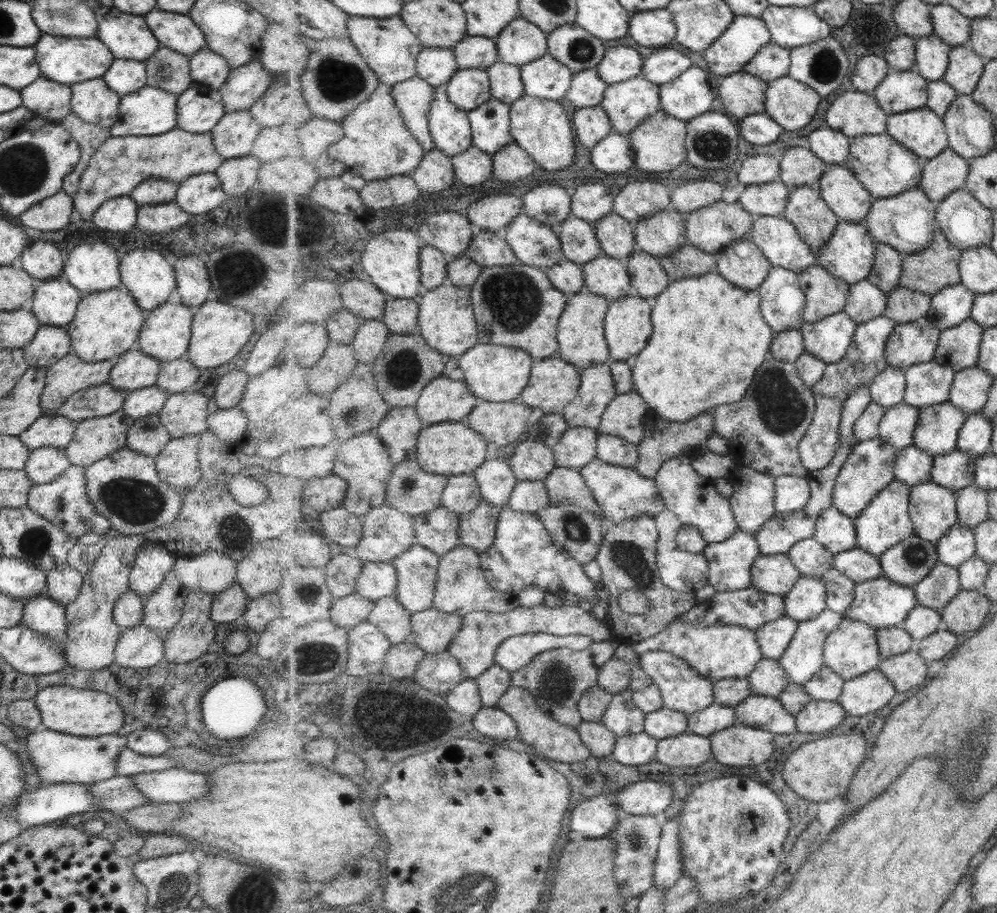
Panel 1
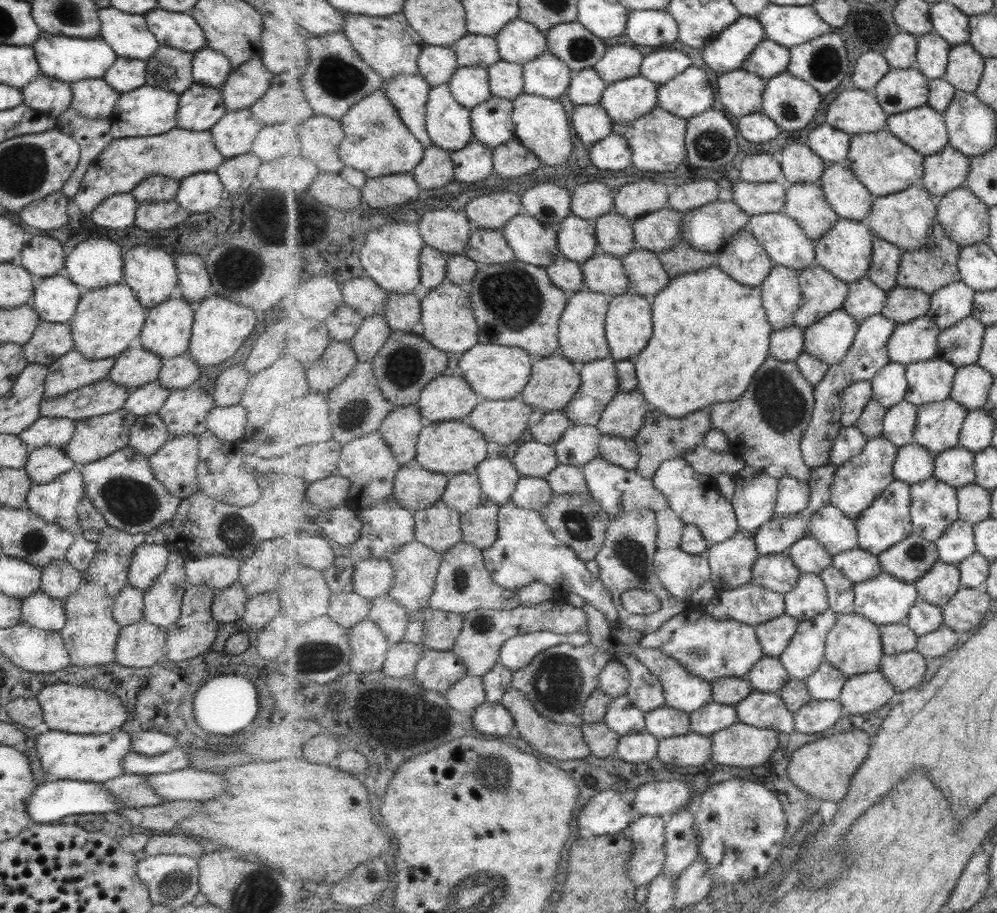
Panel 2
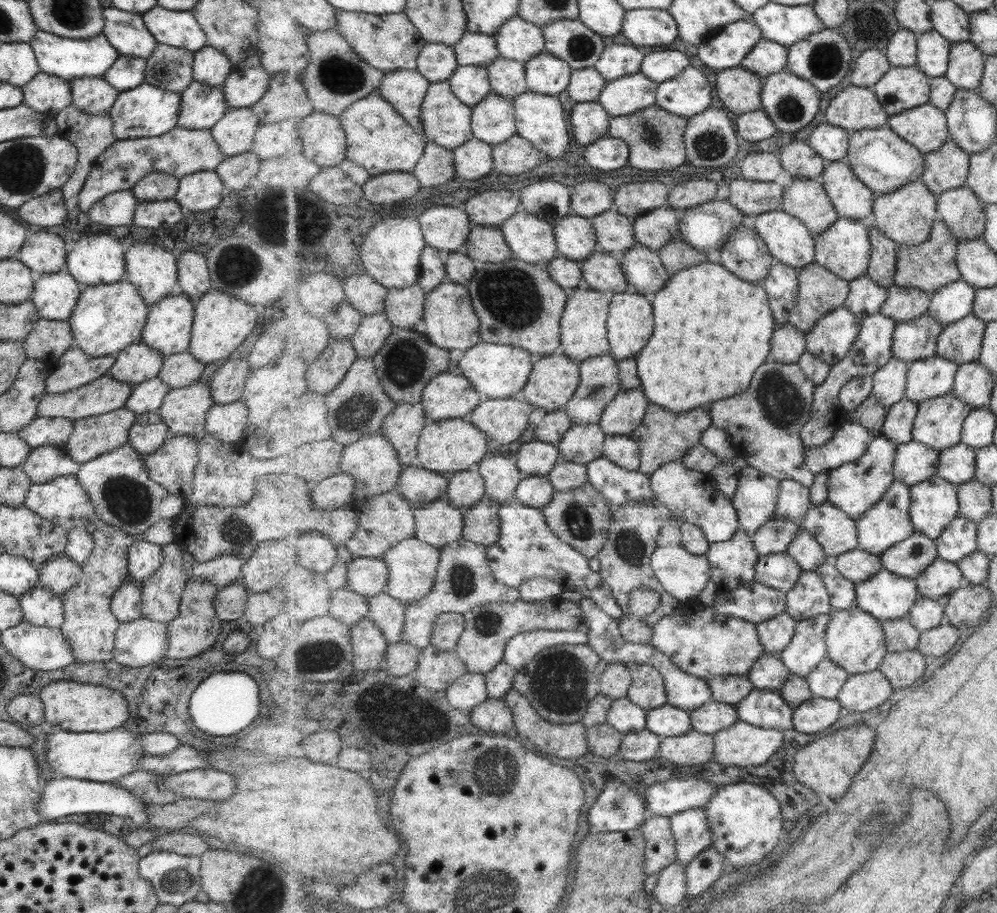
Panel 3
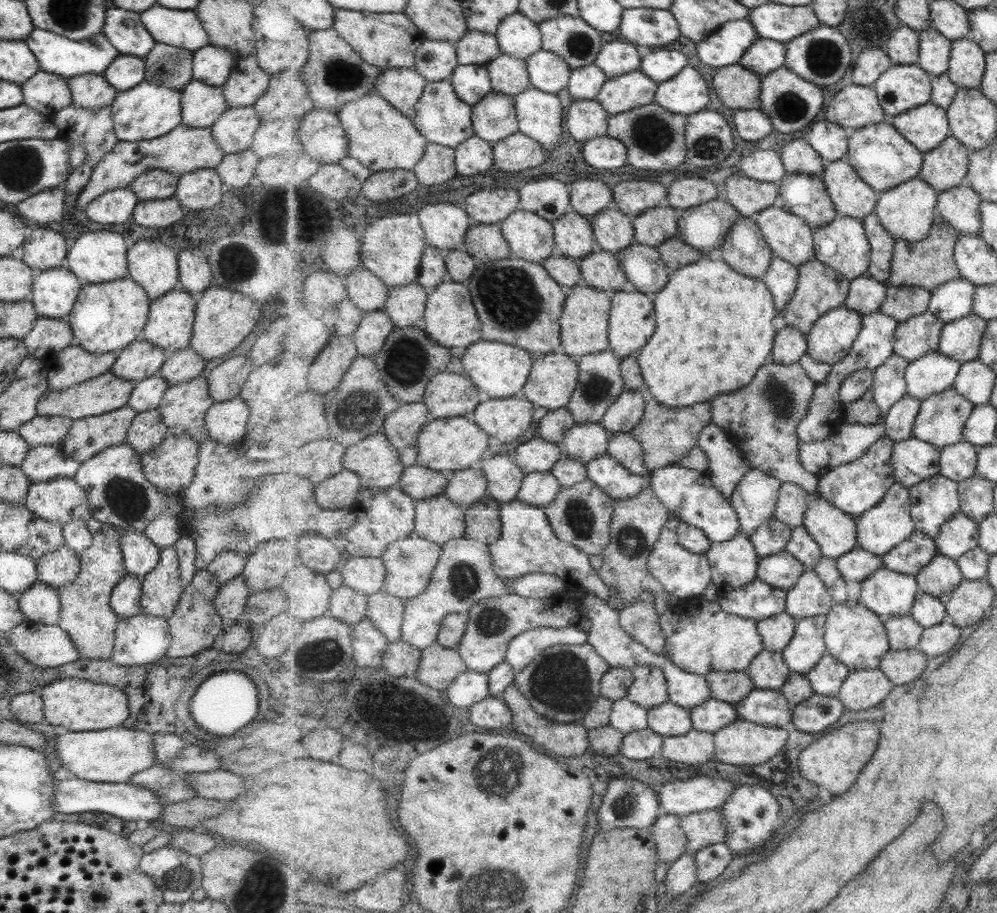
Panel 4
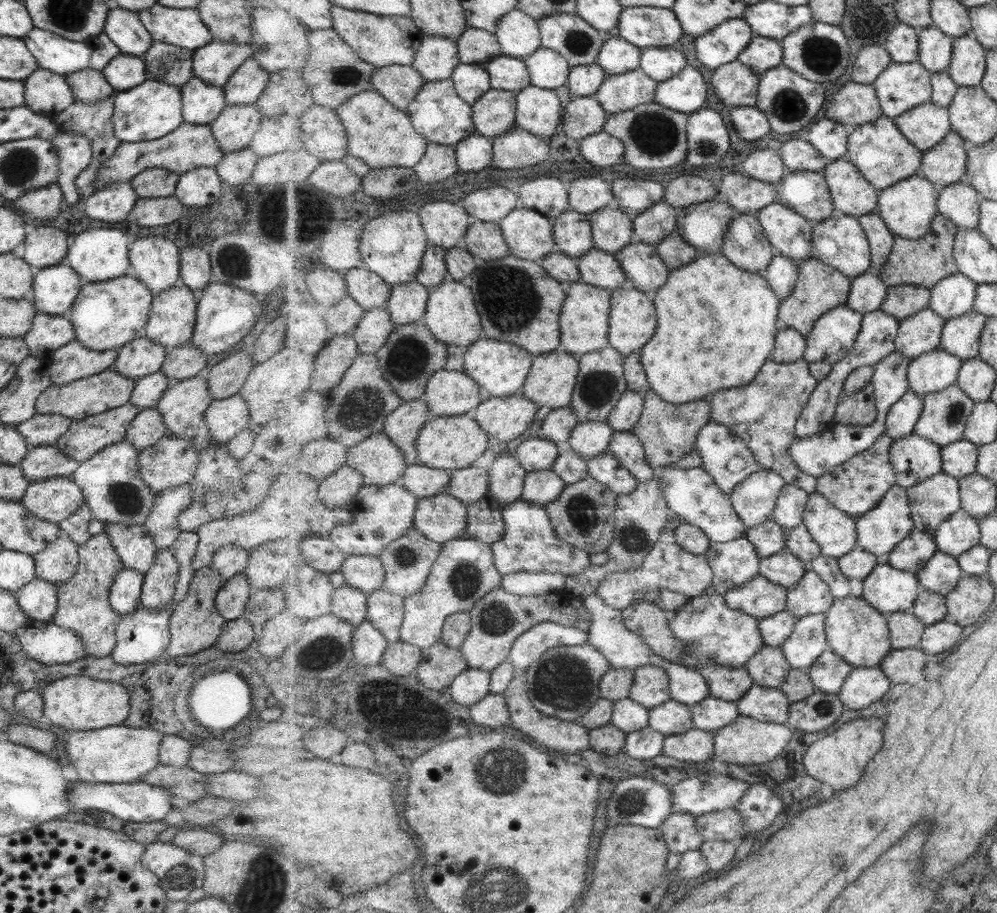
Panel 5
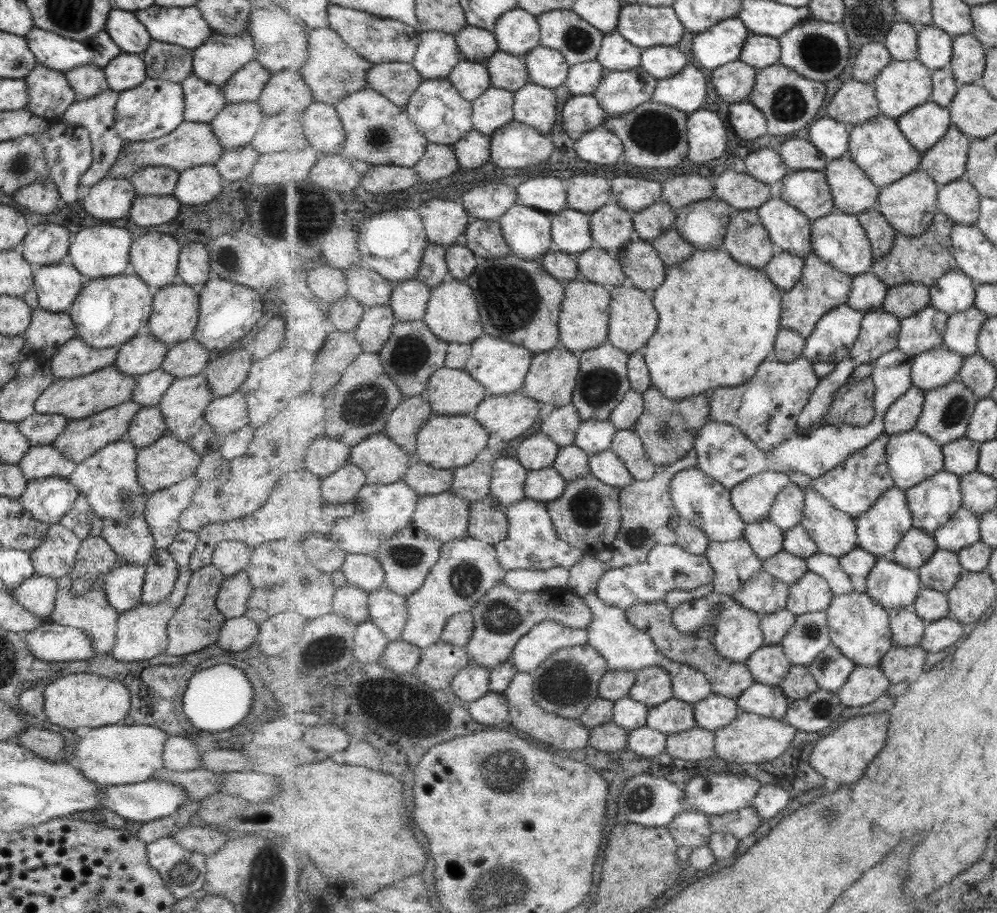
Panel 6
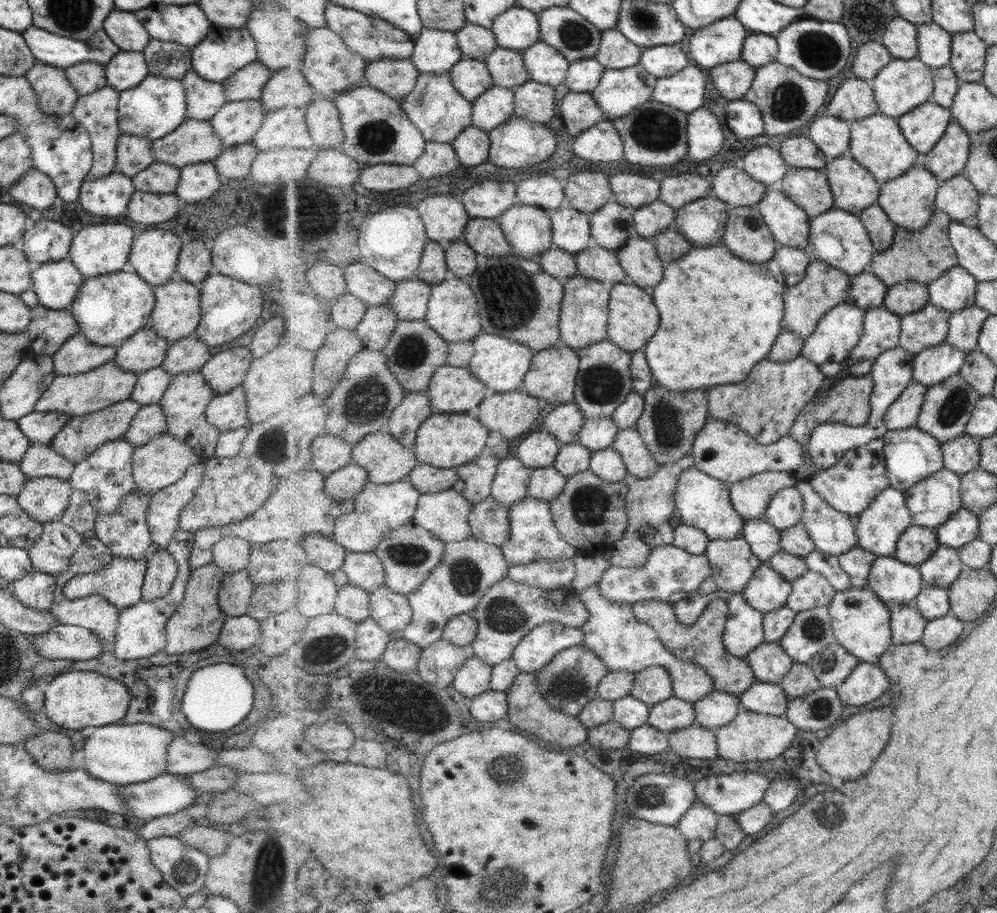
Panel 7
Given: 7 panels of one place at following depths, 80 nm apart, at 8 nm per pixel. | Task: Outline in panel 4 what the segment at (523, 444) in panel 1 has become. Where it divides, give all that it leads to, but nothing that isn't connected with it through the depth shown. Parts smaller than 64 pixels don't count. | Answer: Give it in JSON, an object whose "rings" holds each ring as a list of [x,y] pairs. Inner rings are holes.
{"rings":[[[539,437],[519,445],[513,456],[516,463],[528,474],[551,471],[563,454],[556,443]]]}

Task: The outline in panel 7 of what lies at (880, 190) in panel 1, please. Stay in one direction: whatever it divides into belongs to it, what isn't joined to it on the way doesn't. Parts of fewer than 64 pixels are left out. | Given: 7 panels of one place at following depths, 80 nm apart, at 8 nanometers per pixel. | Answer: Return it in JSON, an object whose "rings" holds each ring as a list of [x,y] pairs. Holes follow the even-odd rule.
{"rings":[[[881,112],[850,122],[852,127],[852,157],[863,164],[883,186],[890,180],[904,175],[916,164],[920,152],[909,144],[896,117]]]}

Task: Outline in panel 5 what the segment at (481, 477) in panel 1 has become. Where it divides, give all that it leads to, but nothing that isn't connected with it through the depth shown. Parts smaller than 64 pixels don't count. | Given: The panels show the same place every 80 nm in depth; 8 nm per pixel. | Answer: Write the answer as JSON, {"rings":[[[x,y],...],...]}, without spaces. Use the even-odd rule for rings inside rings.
{"rings":[[[498,454],[489,468],[489,494],[504,504],[522,499],[528,472],[522,464],[509,454]]]}

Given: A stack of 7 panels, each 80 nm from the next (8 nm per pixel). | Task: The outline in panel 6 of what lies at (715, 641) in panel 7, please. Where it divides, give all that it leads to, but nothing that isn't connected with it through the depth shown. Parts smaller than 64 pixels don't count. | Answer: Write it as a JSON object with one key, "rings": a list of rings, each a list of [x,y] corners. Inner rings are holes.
{"rings":[[[664,601],[637,603],[628,608],[626,613],[629,622],[633,626],[643,632],[648,632],[653,637],[653,640],[656,641],[657,649],[661,650],[661,653],[668,656],[671,660],[692,665],[704,672],[709,677],[709,680],[712,681],[714,694],[738,699],[756,682],[756,677],[752,675],[751,669],[746,663],[727,660],[724,656],[721,656],[721,653],[717,653],[717,645],[713,645],[714,638],[712,636],[716,634],[714,620],[723,609],[722,606],[718,606],[716,610],[712,611],[710,622],[702,625],[702,629],[698,630],[698,632],[690,632],[690,634],[685,634],[679,628],[676,628],[672,621],[673,609],[669,608]]]}

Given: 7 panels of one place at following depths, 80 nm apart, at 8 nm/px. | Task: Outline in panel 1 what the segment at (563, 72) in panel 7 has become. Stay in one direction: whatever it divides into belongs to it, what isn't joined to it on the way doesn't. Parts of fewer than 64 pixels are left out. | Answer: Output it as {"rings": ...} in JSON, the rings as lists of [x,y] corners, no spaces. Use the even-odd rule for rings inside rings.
{"rings":[[[551,53],[522,66],[526,94],[547,100],[561,100],[568,95],[575,73]]]}

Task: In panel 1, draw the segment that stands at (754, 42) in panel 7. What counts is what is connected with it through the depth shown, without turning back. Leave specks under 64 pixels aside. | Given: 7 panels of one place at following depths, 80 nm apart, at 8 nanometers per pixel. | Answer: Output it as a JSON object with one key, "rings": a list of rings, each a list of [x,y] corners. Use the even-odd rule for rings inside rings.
{"rings":[[[773,42],[766,44],[756,54],[744,71],[764,81],[774,81],[789,74],[792,66],[792,49]]]}

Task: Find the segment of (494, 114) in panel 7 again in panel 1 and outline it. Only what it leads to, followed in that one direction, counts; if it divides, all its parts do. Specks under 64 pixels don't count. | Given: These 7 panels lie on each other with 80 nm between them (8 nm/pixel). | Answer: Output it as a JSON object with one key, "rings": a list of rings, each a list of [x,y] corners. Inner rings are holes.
{"rings":[[[492,97],[479,108],[468,111],[475,146],[493,155],[516,140],[512,135],[512,105]]]}

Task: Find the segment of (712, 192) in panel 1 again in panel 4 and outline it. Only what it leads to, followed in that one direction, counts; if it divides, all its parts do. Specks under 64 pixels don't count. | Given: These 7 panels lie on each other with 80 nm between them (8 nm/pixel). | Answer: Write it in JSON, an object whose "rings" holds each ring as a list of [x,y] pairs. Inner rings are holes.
{"rings":[[[683,178],[668,187],[666,204],[687,209],[717,198],[717,186],[705,178]]]}

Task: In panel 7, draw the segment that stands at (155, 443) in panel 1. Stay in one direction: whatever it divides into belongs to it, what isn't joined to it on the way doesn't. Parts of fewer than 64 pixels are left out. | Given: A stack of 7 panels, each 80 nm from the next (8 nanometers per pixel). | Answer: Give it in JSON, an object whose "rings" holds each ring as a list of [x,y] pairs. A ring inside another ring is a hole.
{"rings":[[[158,404],[141,405],[131,419],[123,440],[133,448],[148,444],[153,437],[166,431],[167,423]]]}

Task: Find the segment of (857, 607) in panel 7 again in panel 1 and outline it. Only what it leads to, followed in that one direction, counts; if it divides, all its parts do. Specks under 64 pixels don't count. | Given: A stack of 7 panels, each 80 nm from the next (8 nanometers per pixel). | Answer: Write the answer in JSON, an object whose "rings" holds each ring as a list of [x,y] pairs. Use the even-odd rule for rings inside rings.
{"rings":[[[844,618],[842,623],[828,636],[824,649],[824,664],[830,666],[846,681],[879,668],[882,656],[877,638],[877,628],[860,620]]]}

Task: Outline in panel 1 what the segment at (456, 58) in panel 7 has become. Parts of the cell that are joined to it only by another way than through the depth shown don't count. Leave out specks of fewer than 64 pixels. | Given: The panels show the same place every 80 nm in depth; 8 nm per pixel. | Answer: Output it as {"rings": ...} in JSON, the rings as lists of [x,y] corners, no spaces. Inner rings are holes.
{"rings":[[[425,47],[418,56],[418,76],[434,87],[447,85],[460,69],[453,48]]]}

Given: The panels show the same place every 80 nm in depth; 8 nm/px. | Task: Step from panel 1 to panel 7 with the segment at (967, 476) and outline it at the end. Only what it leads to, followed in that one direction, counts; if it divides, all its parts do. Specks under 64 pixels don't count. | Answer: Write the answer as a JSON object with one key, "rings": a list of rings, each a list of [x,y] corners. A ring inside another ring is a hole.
{"rings":[[[965,434],[942,444],[944,465],[959,475],[979,468],[981,462],[980,442]]]}

